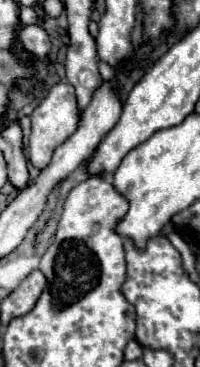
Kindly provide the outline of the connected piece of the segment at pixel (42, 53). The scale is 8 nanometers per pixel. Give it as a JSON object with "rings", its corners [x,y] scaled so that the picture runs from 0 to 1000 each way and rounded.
{"rings":[[[140,68],[90,90],[90,117],[130,144],[150,144],[170,161],[230,161],[250,139],[250,101],[240,90],[190,68]]]}

